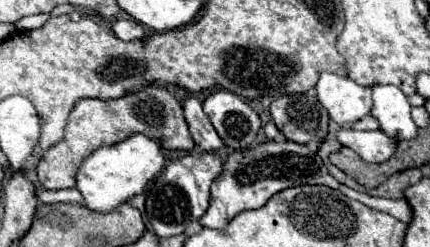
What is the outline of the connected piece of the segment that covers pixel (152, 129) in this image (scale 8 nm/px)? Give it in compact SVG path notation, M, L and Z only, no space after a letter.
M147 85L143 91L115 101L81 99L69 115L63 141L43 153L37 165L37 179L45 189L69 189L73 187L73 175L85 157L103 145L115 145L135 133L143 133L149 139L161 141L161 147L167 151L191 151L195 147L179 101L165 87Z

